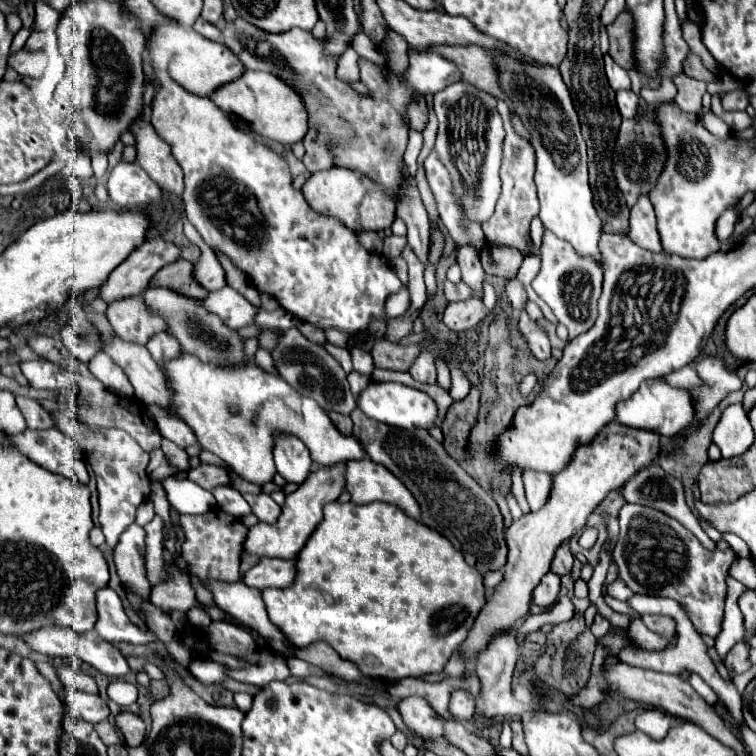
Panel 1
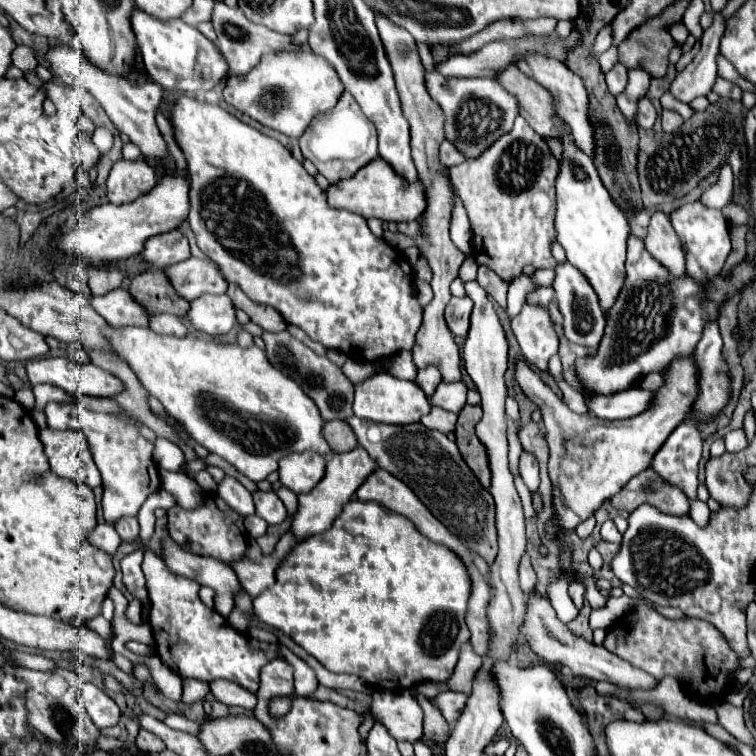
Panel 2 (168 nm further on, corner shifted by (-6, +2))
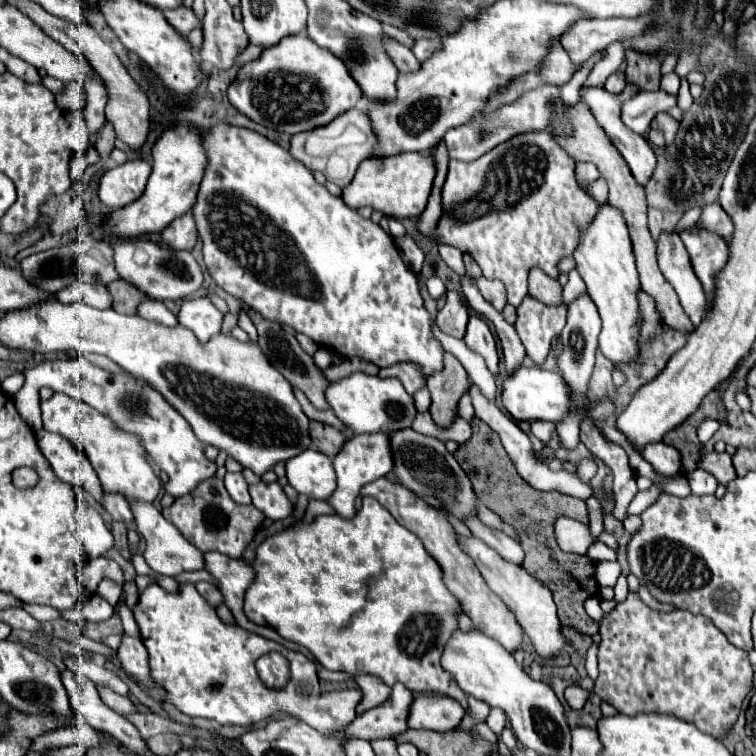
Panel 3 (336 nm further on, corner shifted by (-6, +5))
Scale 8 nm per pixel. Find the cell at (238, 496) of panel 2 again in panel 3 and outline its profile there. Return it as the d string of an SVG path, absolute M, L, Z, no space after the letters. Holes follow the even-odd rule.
M226 473L224 485L226 485L230 497L232 497L236 503L242 503L242 505L248 505L248 503L250 503L248 483L244 481L242 473Z

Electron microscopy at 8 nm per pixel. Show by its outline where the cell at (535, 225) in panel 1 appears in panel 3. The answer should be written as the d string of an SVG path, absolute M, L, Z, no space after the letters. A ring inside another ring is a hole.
M570 271L570 279L568 283L564 285L562 289L562 297L564 297L564 303L572 303L576 297L580 297L582 293L586 293L586 285L582 281L582 277L578 275L578 271Z

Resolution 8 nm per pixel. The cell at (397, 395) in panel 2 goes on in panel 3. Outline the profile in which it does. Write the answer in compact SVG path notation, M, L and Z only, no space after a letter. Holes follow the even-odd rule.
M352 373L346 375L326 389L326 401L334 415L344 423L344 427L352 435L364 435L364 433L380 433L380 431L400 431L408 429L414 421L416 409L412 397L404 391L402 383L398 379L380 379L376 375L366 373Z

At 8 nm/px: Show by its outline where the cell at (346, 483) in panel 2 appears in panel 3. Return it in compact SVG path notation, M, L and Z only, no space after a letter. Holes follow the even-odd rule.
M388 433L350 437L344 443L344 447L340 449L340 453L334 457L334 469L336 469L336 477L338 477L338 487L332 493L332 497L328 499L328 503L338 511L338 515L352 517L354 515L354 495L358 497L360 487L364 487L366 483L388 475L392 471L392 467L394 467L394 461L392 461Z

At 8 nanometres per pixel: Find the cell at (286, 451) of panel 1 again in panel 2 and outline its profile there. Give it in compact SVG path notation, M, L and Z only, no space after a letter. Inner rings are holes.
M310 450L292 452L280 460L280 482L296 494L310 492L324 476L324 464L324 458Z

